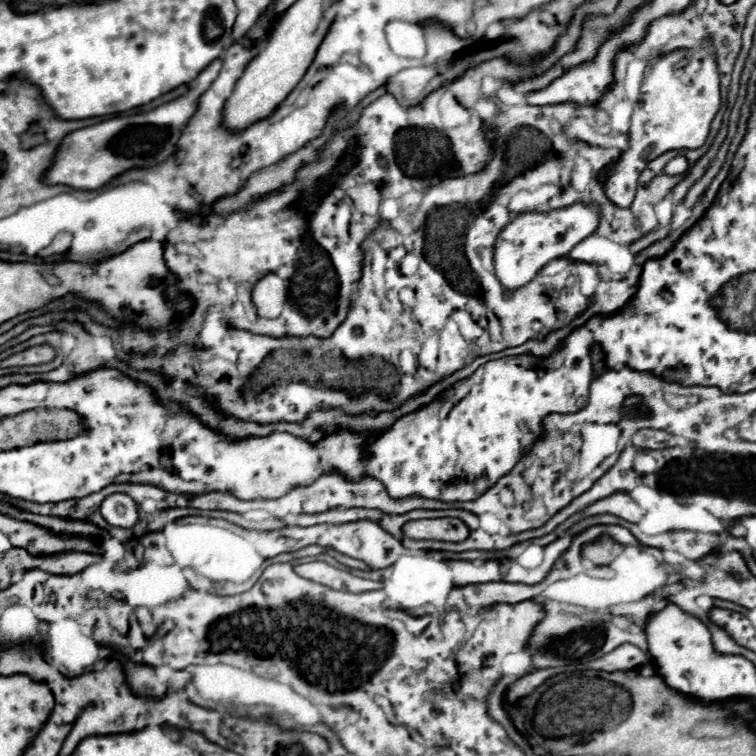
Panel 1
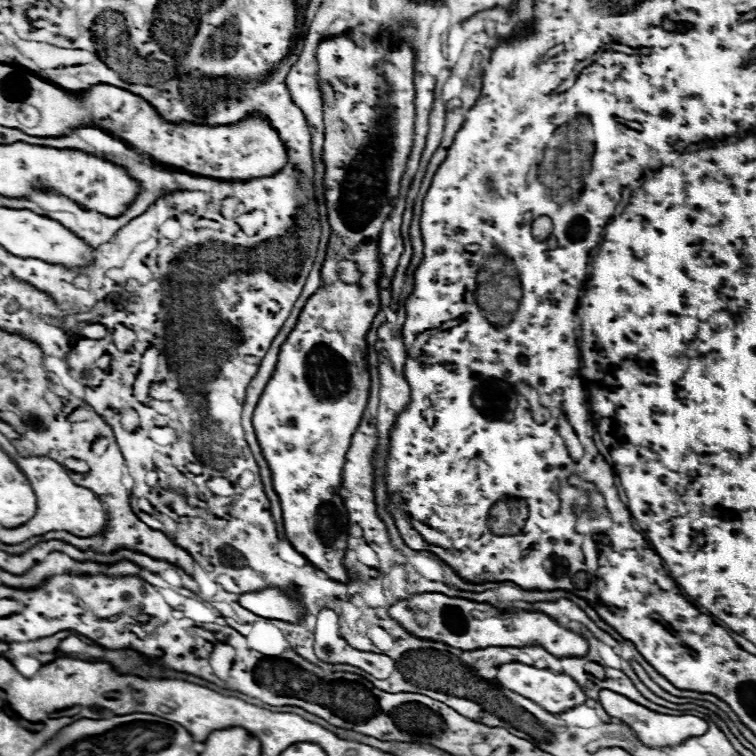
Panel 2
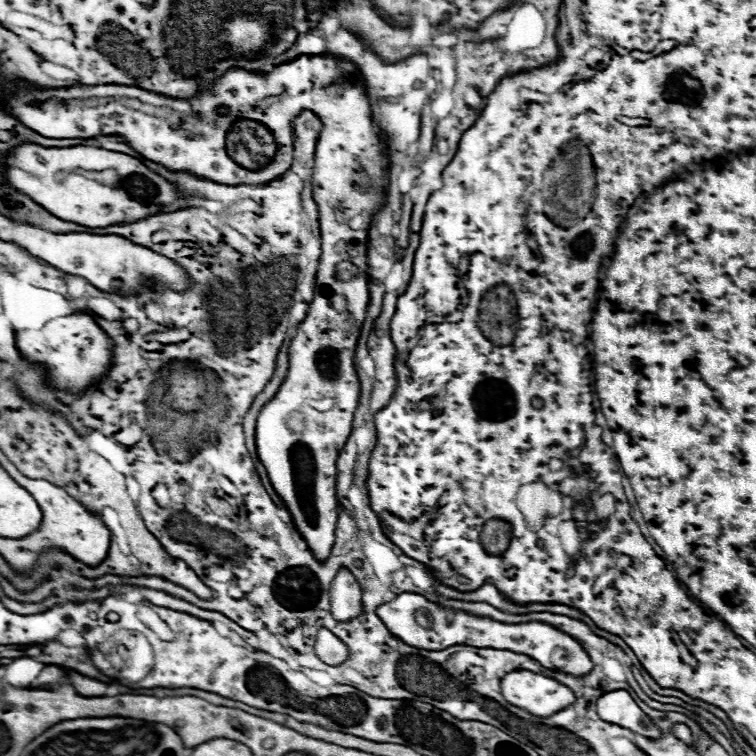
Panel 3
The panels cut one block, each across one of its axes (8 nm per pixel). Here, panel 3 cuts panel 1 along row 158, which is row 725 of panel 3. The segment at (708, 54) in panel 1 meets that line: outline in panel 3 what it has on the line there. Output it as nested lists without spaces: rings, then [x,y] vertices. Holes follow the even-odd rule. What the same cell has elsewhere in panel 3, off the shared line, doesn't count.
[[[600,700],[598,716],[602,720],[608,720],[610,724],[620,724],[622,728],[628,728],[636,734],[642,734],[646,738],[658,738],[660,730],[652,724],[652,720],[638,708],[634,700]]]

